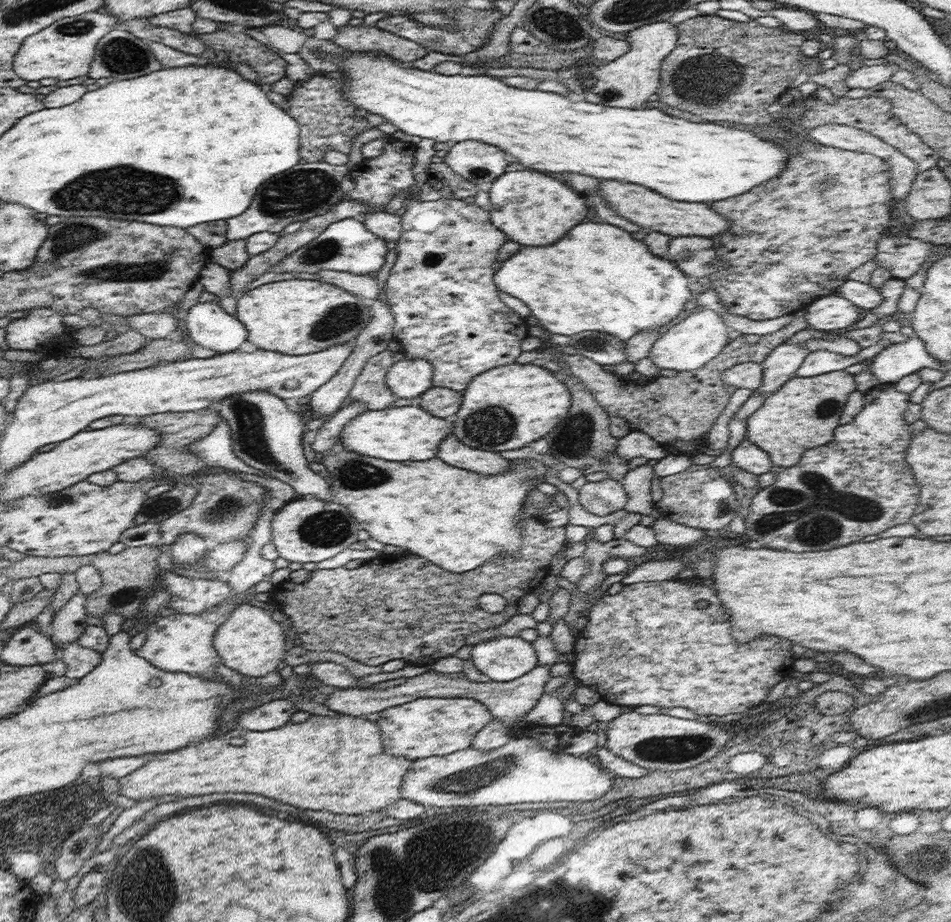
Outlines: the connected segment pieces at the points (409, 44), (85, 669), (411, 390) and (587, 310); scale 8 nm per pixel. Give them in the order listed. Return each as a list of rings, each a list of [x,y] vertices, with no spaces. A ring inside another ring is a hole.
[[[372,24],[370,27],[342,26],[337,28],[338,34],[333,42],[354,53],[375,52],[386,53],[387,57],[395,58],[405,65],[424,58],[429,50],[416,42],[380,30]]]
[[[78,641],[60,646],[57,657],[61,658],[67,666],[65,677],[68,686],[75,684],[80,678],[92,672],[101,661],[100,652],[86,648]]]
[[[405,358],[390,367],[386,384],[396,398],[416,398],[433,387],[433,367],[423,358]]]
[[[586,222],[572,228],[562,240],[546,248],[522,248],[494,274],[494,282],[532,308],[532,316],[550,330],[550,334],[577,335],[584,330],[613,334],[626,342],[638,332],[654,330],[668,324],[685,310],[685,304],[696,297],[688,288],[691,278],[672,261],[654,256],[642,240],[634,240],[630,232],[612,224]]]

